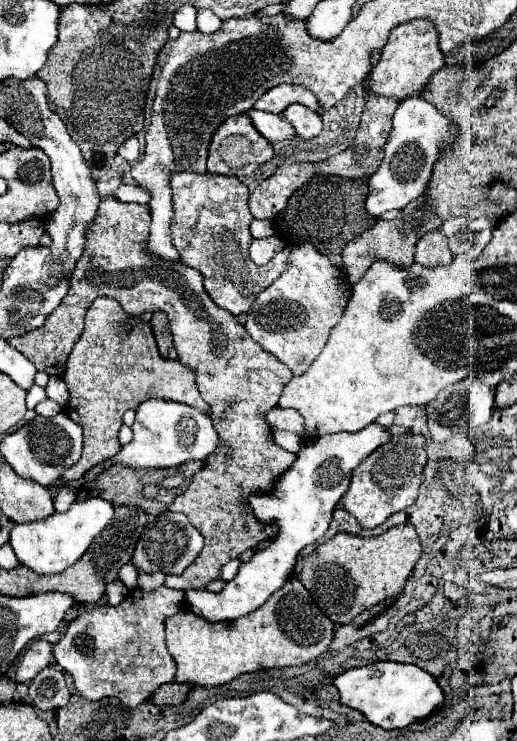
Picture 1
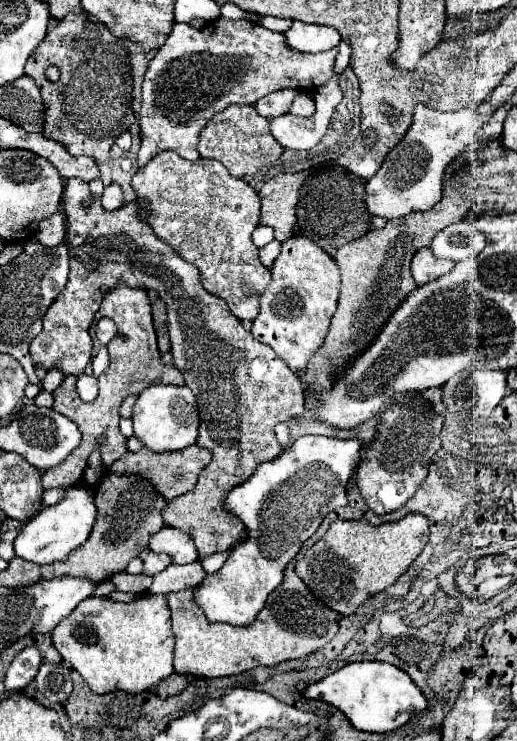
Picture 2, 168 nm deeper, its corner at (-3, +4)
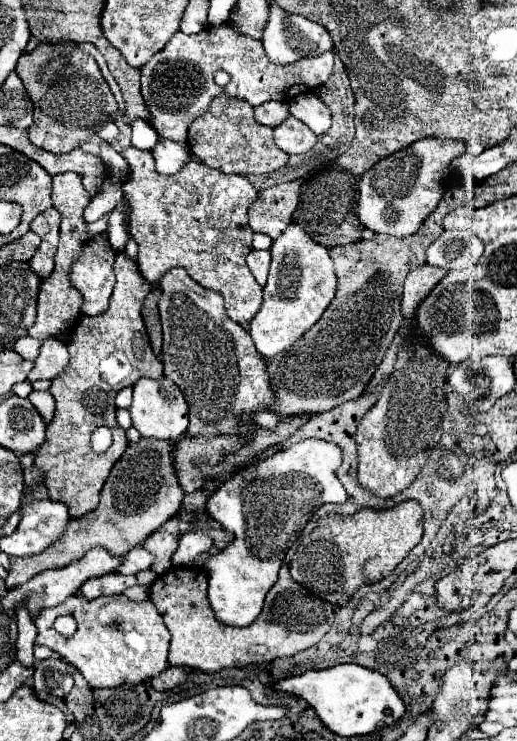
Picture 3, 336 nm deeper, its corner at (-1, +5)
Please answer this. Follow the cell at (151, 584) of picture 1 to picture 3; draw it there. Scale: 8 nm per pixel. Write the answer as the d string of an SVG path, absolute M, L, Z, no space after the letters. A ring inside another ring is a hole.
M154 531L148 535L148 539L144 539L142 547L146 551L150 551L152 555L156 555L156 561L152 565L152 569L162 575L166 569L170 569L170 559L178 547L178 537L180 537L180 531L178 533L164 533L164 531Z

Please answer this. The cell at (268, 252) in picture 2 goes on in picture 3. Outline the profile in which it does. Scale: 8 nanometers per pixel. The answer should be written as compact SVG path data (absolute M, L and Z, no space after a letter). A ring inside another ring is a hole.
M250 251L246 257L246 265L250 267L254 279L258 281L260 287L266 285L266 275L268 275L268 265L270 265L270 251Z

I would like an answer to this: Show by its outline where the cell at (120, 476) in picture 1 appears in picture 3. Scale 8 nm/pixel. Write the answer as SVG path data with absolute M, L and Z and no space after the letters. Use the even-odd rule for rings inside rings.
M290 415L282 421L278 421L278 425L274 429L266 429L266 427L250 427L250 431L246 435L216 435L216 437L184 437L176 447L174 447L174 465L176 465L176 473L178 473L178 481L182 485L182 489L186 493L198 491L204 481L208 479L220 479L226 473L232 473L244 465L250 465L258 455L262 455L266 449L284 443L294 431L298 431L298 427L302 427L302 423L306 423L306 419L310 419L310 415Z

